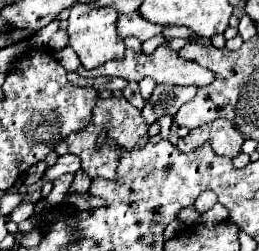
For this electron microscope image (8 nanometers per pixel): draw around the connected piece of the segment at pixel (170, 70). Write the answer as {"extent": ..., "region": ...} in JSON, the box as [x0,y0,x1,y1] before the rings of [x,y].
{"extent":[78,44,212,88],"region":[[[160,44],[156,48],[156,52],[152,56],[136,56],[132,50],[126,50],[126,56],[124,60],[118,60],[118,62],[106,62],[102,64],[102,68],[98,70],[82,70],[82,66],[78,68],[78,72],[82,76],[118,76],[118,78],[124,78],[128,82],[140,82],[142,78],[152,78],[156,80],[156,84],[178,84],[178,86],[196,86],[196,88],[202,88],[202,86],[208,86],[212,82],[212,72],[204,66],[200,66],[198,62],[194,60],[184,60],[176,50],[170,48],[170,44]]]}

